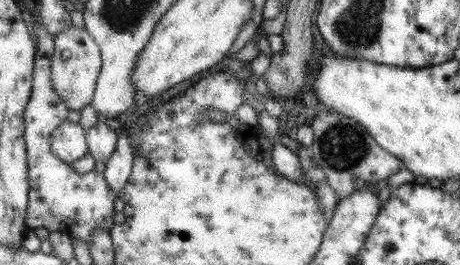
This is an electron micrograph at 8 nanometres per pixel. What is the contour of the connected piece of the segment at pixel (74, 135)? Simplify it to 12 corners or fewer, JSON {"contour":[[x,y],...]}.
{"contour":[[63,122],[52,131],[50,147],[63,163],[89,151],[85,129]]}

